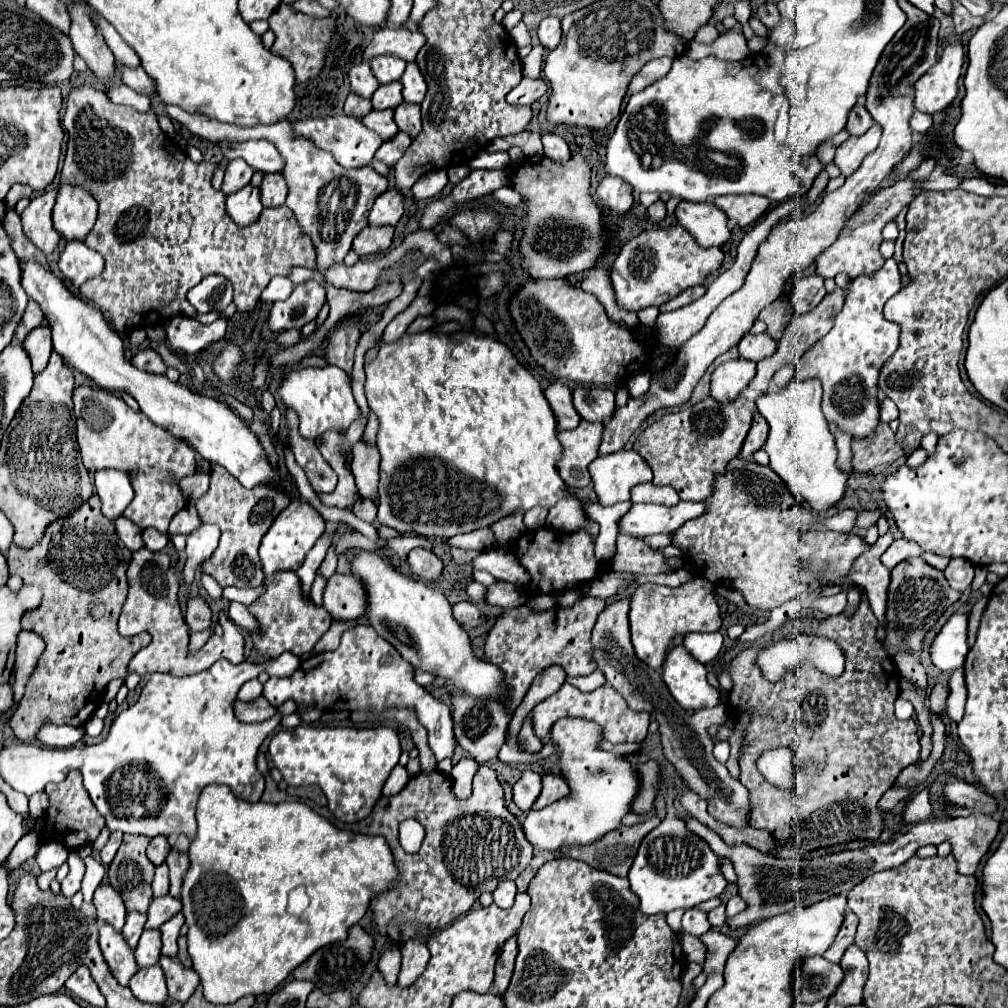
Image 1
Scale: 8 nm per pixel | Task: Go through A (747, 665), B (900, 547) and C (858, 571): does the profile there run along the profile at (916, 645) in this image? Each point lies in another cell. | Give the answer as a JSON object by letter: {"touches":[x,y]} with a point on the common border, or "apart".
{"A":{"touches":[884,647]},"B":{"touches":[904,560]},"C":{"touches":[886,599]}}

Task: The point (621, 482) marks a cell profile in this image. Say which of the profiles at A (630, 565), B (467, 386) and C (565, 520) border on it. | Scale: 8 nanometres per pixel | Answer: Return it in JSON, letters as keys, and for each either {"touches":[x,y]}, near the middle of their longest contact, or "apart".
{"A":"apart","B":{"touches":[613,503]},"C":"apart"}

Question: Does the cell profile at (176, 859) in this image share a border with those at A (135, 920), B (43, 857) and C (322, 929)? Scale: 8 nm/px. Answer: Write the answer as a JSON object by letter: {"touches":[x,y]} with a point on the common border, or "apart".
{"A":"apart","B":"apart","C":{"touches":[184,874]}}

